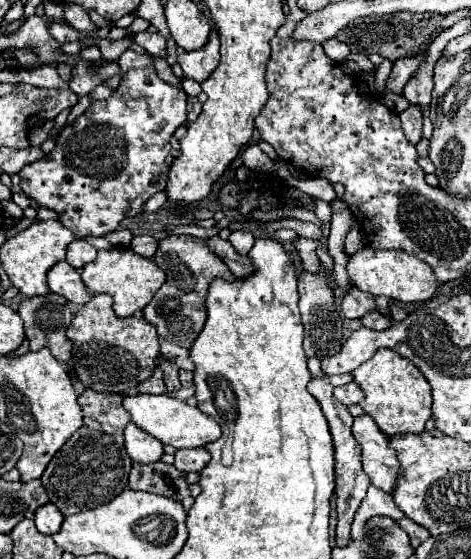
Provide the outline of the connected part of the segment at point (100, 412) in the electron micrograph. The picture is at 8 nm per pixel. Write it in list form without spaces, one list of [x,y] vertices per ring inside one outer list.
[[[90,388],[78,396],[84,424],[76,434],[72,434],[64,448],[56,452],[40,478],[50,502],[58,506],[64,516],[108,504],[128,486],[132,460],[124,448],[124,428],[130,422],[130,414],[124,410],[122,400],[124,394],[96,392]]]

